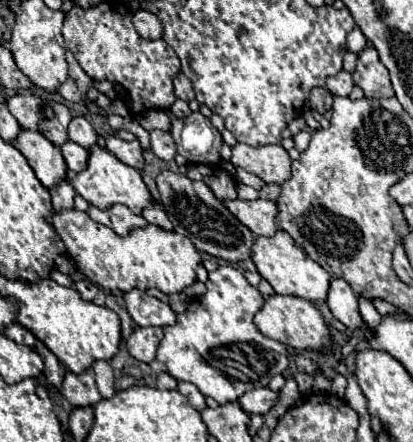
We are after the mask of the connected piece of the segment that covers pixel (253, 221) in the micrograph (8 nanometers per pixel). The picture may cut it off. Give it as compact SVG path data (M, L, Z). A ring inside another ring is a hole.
M227 200L223 202L229 212L241 222L245 224L255 236L271 236L277 232L277 204L271 200Z

